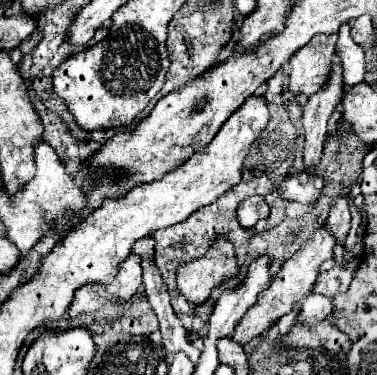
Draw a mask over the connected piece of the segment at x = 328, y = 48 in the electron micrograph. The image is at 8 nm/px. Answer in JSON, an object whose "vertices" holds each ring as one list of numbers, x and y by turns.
{"vertices":[[315,35,309,45,301,47,289,61,289,91,299,95,313,95,329,75,329,63,335,51,337,35]]}

